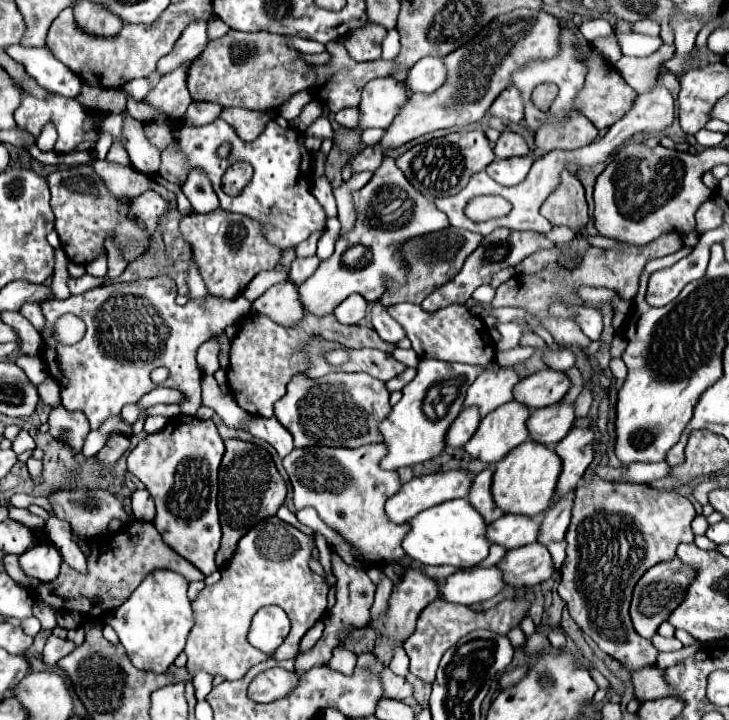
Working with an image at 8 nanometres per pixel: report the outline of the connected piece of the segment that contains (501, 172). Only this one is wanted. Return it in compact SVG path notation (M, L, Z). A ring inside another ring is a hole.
M521 156L521 158L507 158L507 160L493 160L485 172L503 186L515 186L521 180L525 180L529 168L533 164L533 156Z

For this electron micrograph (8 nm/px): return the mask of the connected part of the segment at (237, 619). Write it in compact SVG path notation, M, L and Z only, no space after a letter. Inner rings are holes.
M277 516L261 520L239 540L235 556L221 570L221 580L213 586L205 586L191 602L195 624L187 636L183 650L187 654L185 668L189 672L189 678L193 678L195 670L205 670L211 672L211 676L223 676L225 680L241 680L247 670L259 662L265 662L269 658L289 660L299 654L299 642L303 634L317 620L321 620L327 610L329 584L309 568L313 548L313 536L303 534ZM271 604L277 604L287 612L291 620L291 632L269 656L249 644L247 632L253 614L259 608Z

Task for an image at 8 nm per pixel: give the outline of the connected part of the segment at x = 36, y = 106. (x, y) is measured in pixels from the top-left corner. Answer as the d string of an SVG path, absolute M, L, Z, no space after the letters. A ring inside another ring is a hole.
M23 92L21 94L21 106L15 112L17 126L25 128L33 136L39 136L41 134L41 128L47 122L53 122L55 128L57 128L57 132L59 132L59 138L57 138L57 144L55 144L55 152L59 152L59 154L73 152L79 146L79 142L85 140L85 120L87 118L89 118L87 110L77 100L65 98L65 96L59 96L59 94L51 94L47 100L37 100L31 94Z

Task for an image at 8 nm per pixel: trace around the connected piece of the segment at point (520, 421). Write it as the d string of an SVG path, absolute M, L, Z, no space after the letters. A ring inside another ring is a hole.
M511 400L499 406L495 412L489 412L463 448L471 454L471 458L477 458L485 464L497 464L515 446L529 440L525 426L527 418L529 408L523 408L523 404Z

